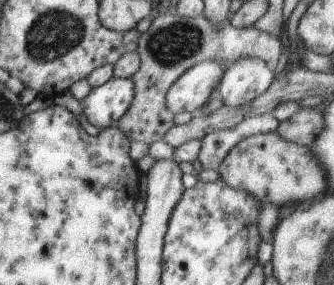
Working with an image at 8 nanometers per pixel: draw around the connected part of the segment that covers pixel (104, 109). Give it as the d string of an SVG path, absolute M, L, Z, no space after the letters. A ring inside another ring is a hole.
M112 77L92 88L79 102L88 121L102 130L116 125L122 115L127 113L135 93L131 78Z

